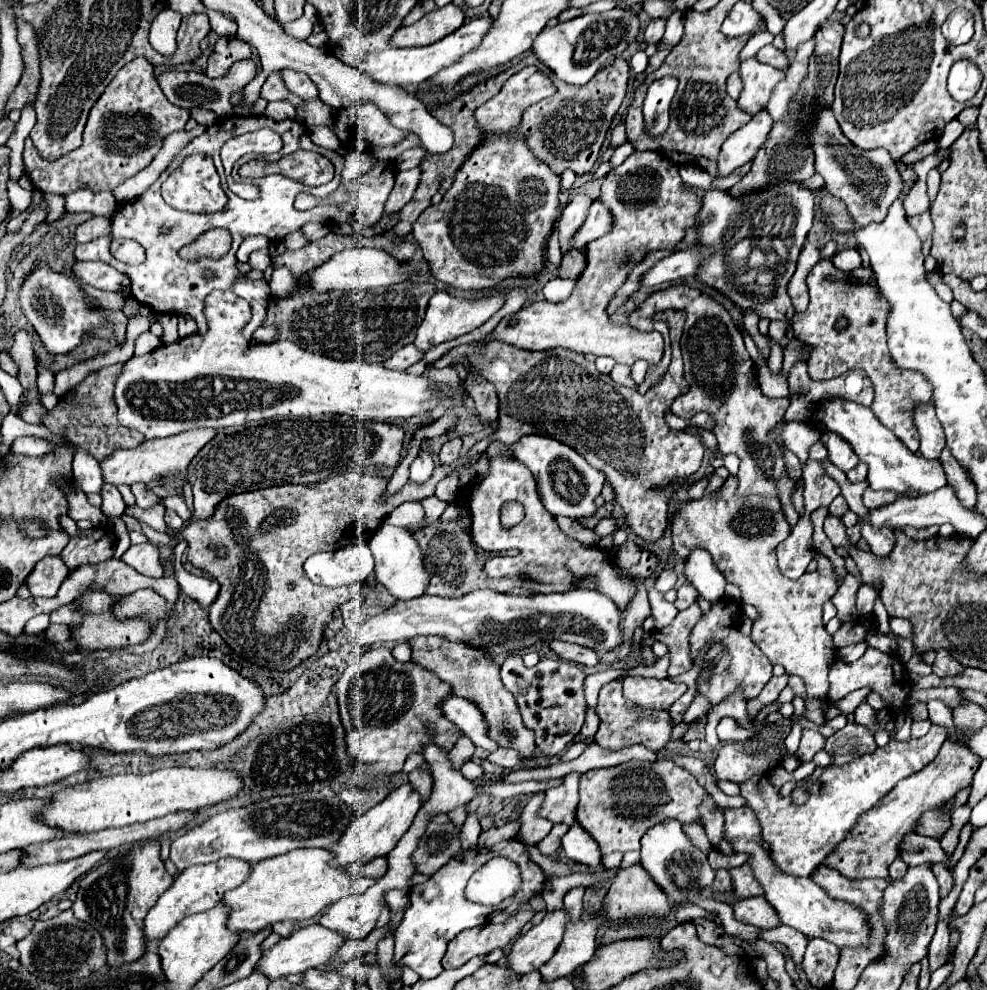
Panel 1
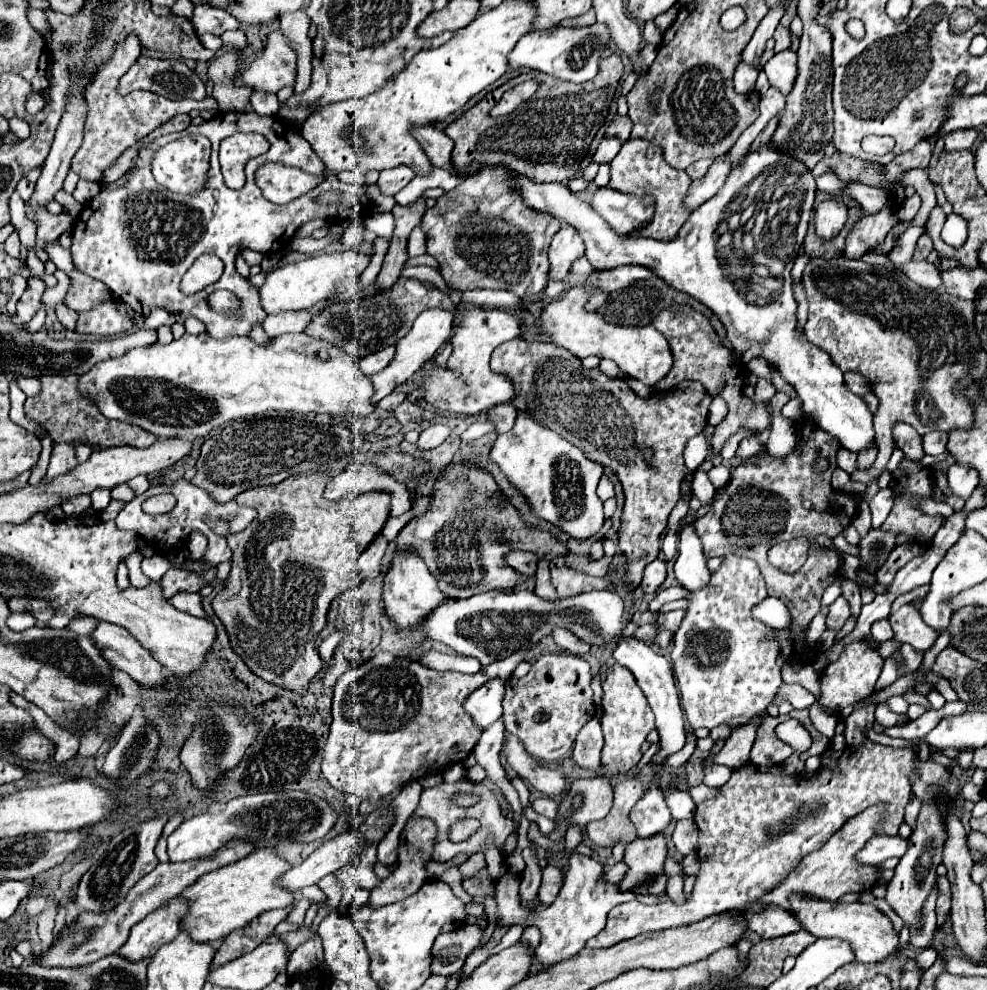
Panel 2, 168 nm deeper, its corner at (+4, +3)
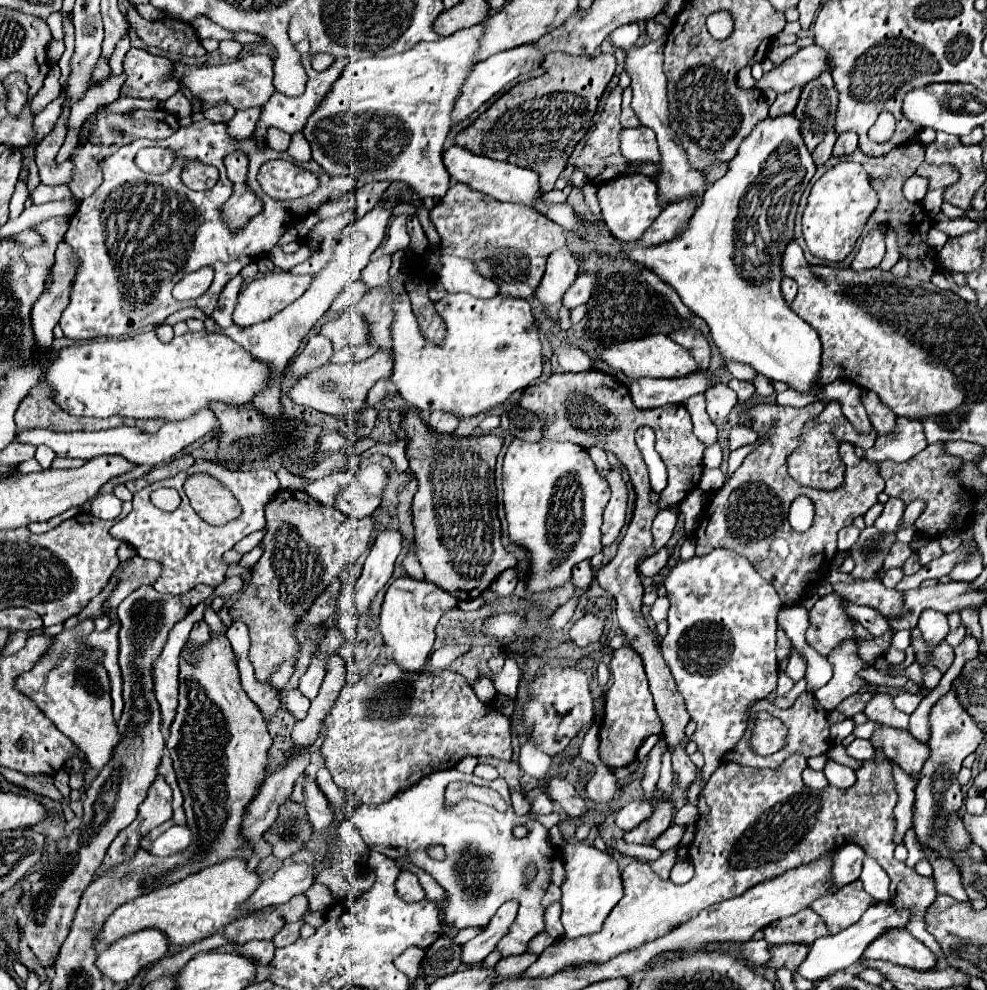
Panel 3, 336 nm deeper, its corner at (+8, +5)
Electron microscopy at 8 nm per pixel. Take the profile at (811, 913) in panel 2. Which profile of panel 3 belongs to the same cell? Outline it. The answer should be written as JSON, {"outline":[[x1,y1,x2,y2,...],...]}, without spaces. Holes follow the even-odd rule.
{"outline":[[889,929,881,933,875,941,869,943,863,959,883,959,919,971,927,971,929,967,937,965,935,955,907,929]]}

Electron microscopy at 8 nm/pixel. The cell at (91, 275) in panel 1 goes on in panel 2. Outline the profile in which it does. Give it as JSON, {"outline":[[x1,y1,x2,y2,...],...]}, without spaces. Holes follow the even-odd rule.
{"outline":[[49,241,49,243,45,243,43,249,47,251,49,259,57,265,57,269,61,269,61,271,65,271,65,273,69,273,69,271,75,269,75,267,73,267,73,261,71,261,69,249,61,247,59,241]]}

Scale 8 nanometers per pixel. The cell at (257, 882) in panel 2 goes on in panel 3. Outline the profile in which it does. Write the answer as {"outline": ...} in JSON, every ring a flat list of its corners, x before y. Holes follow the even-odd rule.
{"outline":[[233,857,225,859,221,863,215,863,211,867,205,867,187,879,181,879,169,887,155,889,147,895,141,895,129,903,123,903,117,907,105,921,99,941,105,945,117,941,121,935,155,927,161,929,167,935,167,941,171,945,191,945,201,939,207,939,219,931,231,921,235,921,241,913,241,905,247,903,249,895,257,889,261,883,261,877,257,869,249,871,249,865,245,859]]}

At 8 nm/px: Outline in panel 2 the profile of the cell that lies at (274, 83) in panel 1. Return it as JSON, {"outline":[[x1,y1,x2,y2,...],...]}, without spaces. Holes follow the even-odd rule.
{"outline":[[253,91,251,95,251,113,257,115,277,115,281,103,273,93,261,93,261,91]]}

